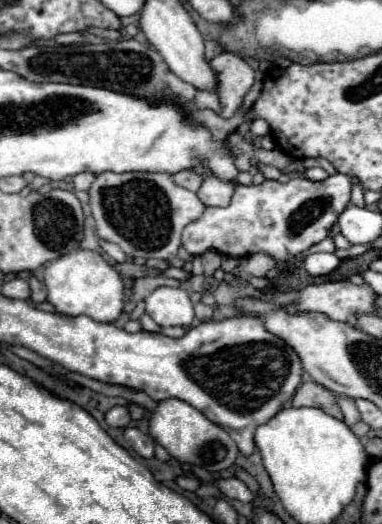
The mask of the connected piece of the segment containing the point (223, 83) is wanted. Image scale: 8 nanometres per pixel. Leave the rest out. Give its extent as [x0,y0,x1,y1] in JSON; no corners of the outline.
[210,52,254,118]

